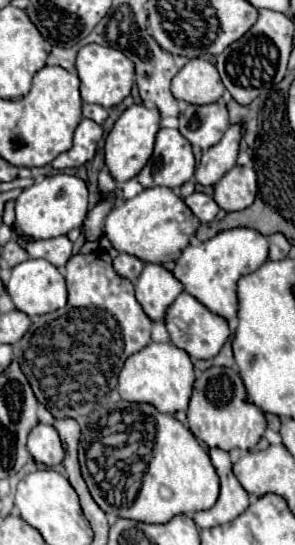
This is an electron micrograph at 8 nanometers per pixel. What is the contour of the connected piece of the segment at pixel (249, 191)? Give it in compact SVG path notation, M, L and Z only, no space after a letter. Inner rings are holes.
M235 165L223 179L215 185L213 199L223 211L247 209L257 195L257 177L253 169Z

